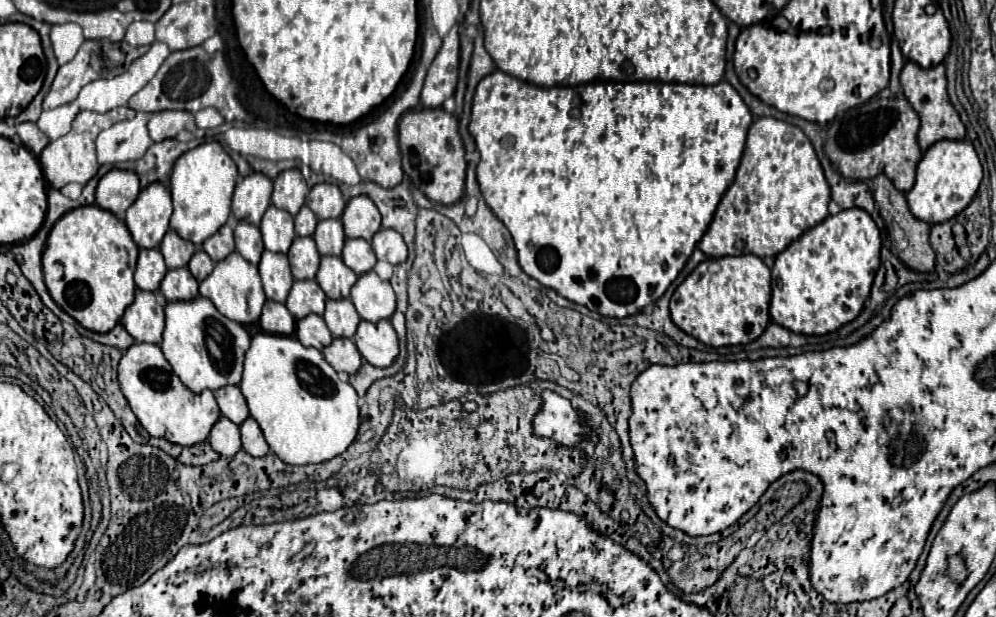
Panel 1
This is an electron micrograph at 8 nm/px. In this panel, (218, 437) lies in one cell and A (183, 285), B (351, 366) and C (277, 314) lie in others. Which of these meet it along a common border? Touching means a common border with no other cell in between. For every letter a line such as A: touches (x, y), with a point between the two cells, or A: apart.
A: apart
B: apart
C: apart

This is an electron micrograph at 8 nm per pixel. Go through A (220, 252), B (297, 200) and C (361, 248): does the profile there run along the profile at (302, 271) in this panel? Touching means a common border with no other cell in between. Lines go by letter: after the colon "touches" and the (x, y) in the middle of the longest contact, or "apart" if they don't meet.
A: apart
B: apart
C: apart

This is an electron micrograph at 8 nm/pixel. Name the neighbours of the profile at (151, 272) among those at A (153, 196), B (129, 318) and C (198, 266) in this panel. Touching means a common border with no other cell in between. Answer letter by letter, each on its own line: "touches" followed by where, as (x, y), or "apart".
A: touches (148, 248)
B: touches (146, 290)
C: apart

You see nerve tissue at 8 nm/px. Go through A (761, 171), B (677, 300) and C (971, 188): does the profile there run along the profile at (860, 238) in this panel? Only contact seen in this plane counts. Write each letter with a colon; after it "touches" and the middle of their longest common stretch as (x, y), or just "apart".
A: touches (800, 235)
B: touches (770, 293)
C: apart

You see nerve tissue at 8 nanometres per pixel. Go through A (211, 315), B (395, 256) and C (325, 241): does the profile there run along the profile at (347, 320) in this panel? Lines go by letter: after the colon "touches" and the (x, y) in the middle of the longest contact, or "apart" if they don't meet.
A: apart
B: apart
C: apart

